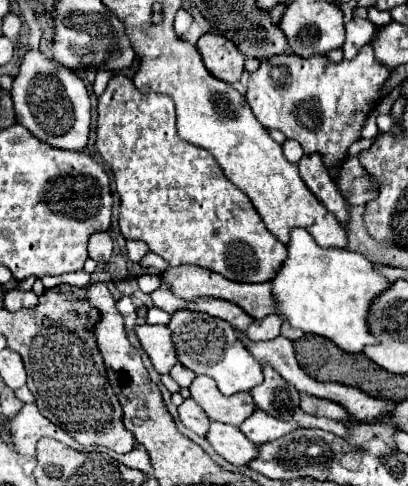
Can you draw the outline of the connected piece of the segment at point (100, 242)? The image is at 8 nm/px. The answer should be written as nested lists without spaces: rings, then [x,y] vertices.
[[[96,232],[88,240],[88,254],[96,262],[108,262],[112,248],[114,246],[112,246],[112,238],[108,236],[108,232]]]

